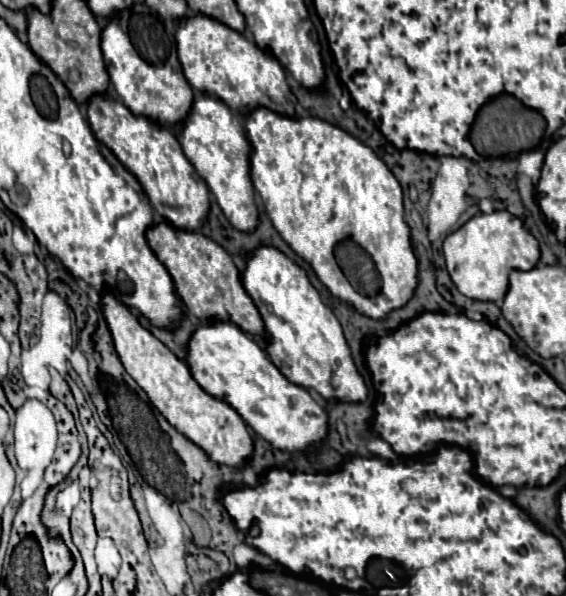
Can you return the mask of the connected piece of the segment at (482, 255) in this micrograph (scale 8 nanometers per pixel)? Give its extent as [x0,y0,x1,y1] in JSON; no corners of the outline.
[444,212,540,302]

